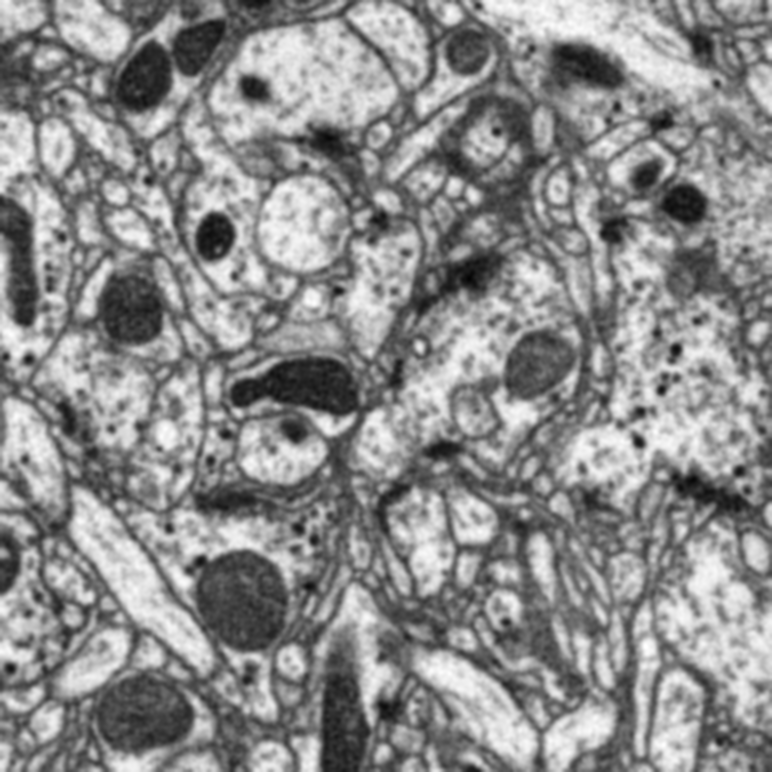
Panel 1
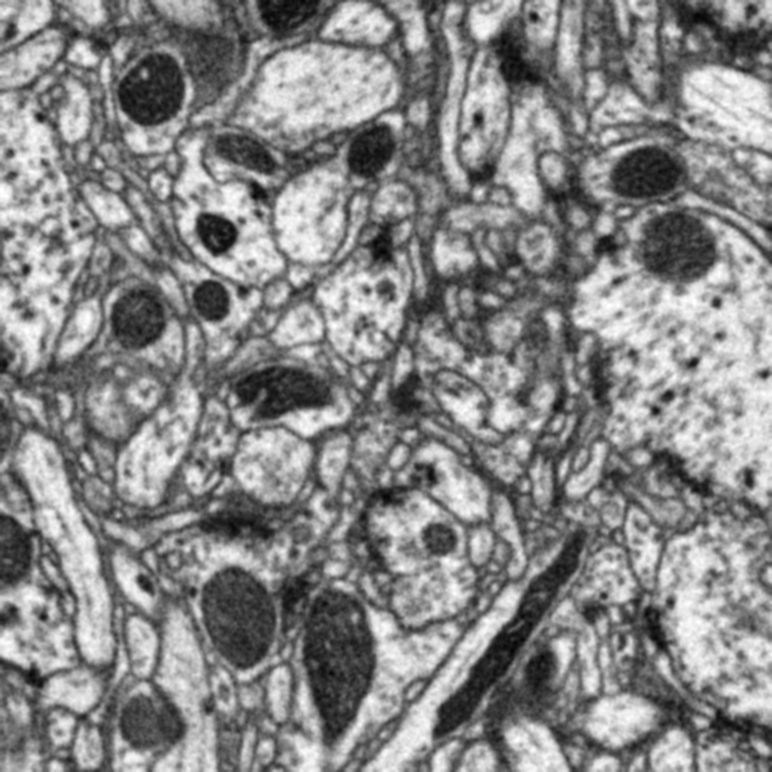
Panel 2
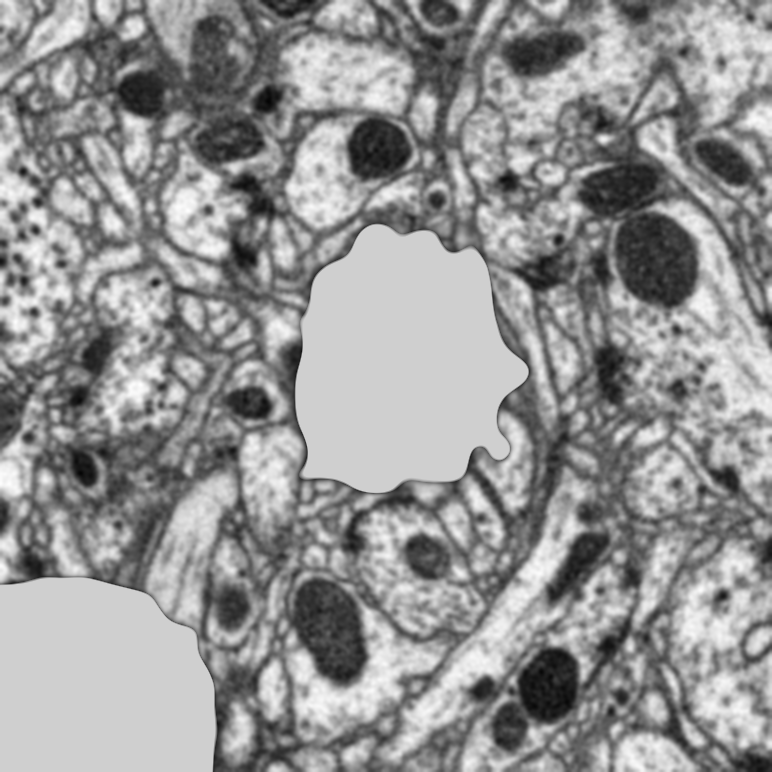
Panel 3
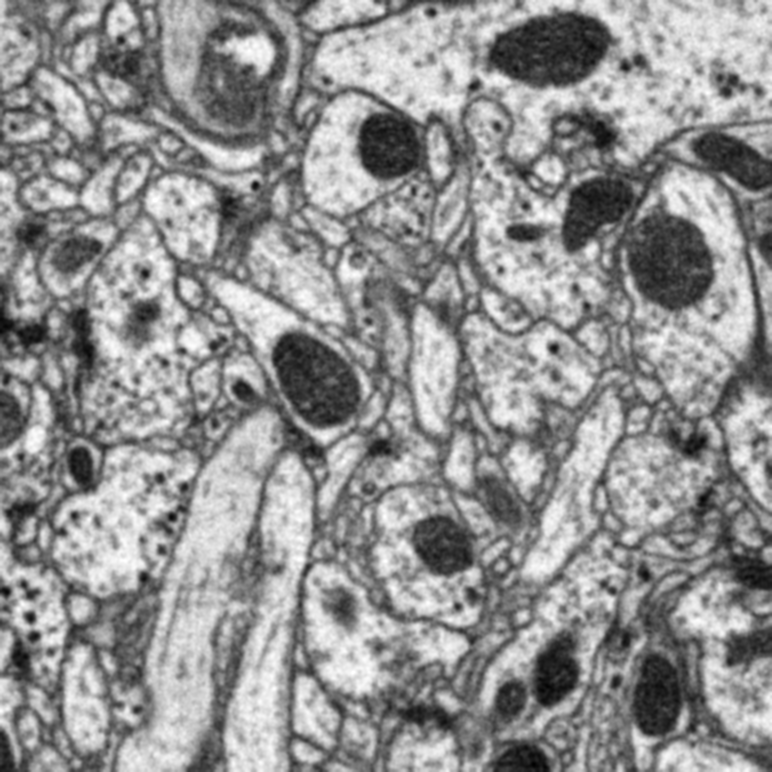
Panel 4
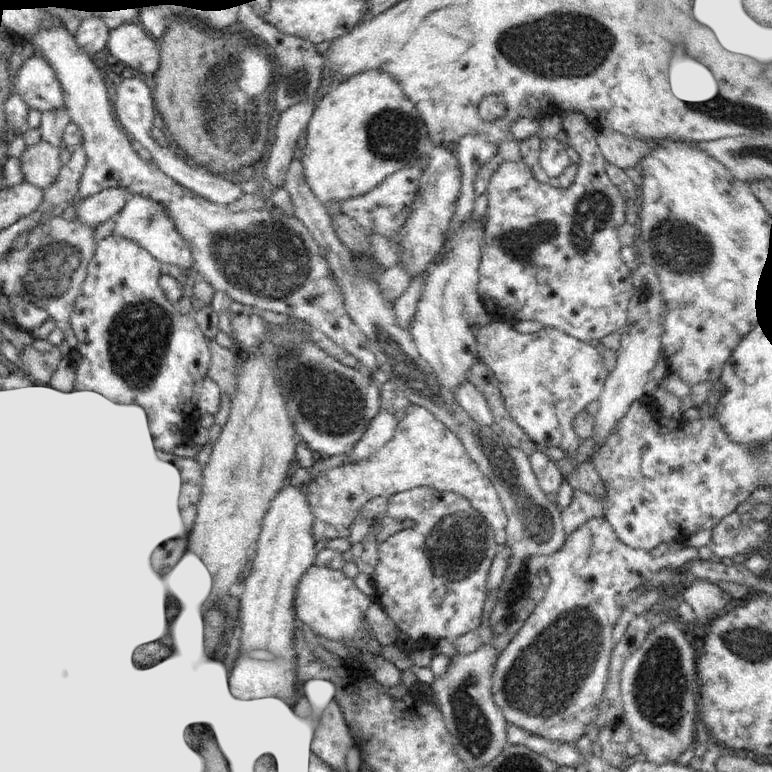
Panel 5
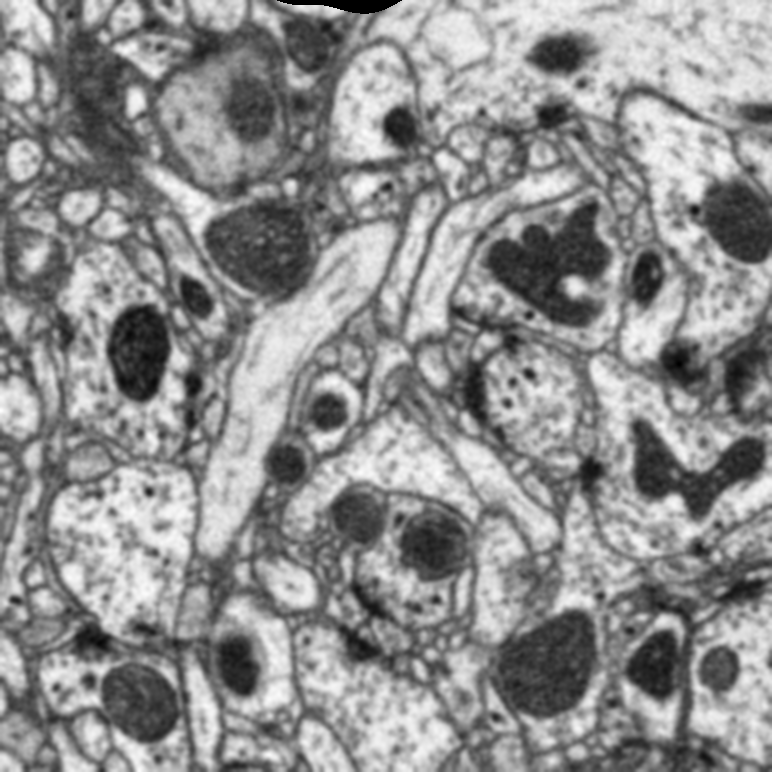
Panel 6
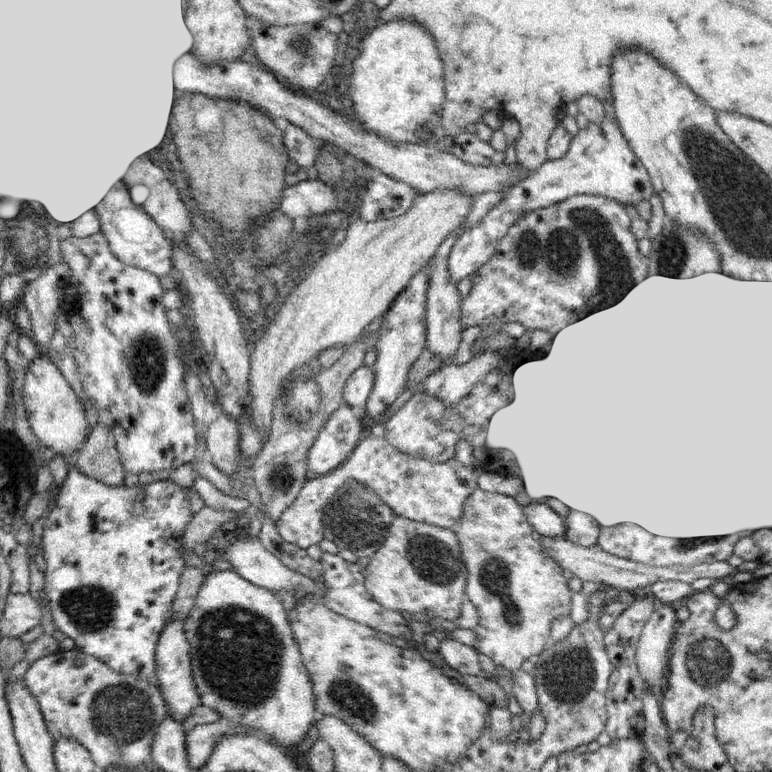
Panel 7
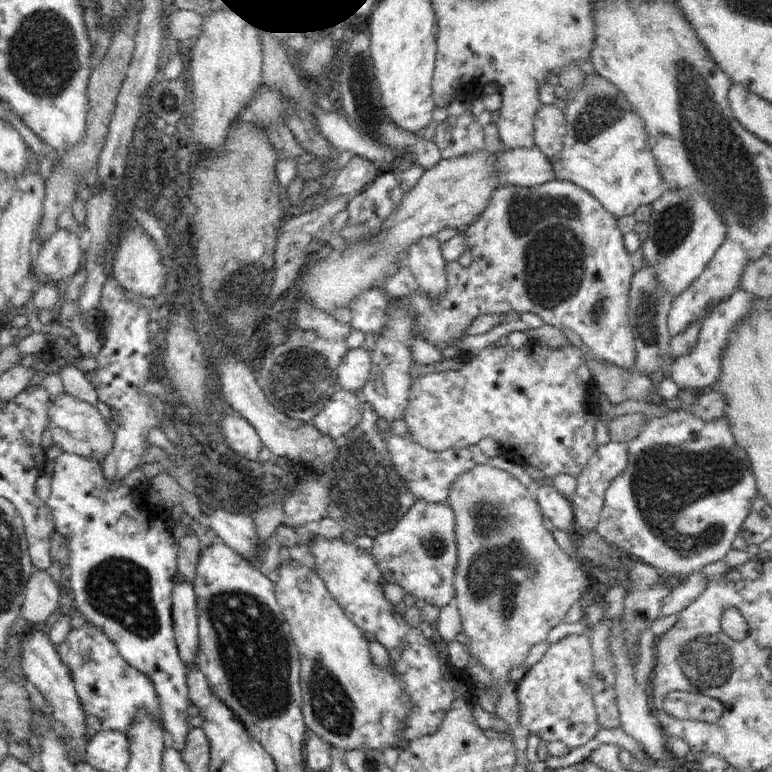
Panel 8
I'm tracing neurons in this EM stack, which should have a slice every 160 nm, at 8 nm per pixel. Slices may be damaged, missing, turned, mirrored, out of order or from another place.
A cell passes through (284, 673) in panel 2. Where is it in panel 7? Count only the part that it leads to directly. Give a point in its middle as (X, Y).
(359, 763)

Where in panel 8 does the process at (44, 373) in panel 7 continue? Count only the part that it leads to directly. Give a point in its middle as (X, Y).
(78, 427)

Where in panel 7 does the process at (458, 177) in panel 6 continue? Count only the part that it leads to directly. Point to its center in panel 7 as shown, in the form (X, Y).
(467, 147)

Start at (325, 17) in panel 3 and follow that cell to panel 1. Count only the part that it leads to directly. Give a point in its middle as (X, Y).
(403, 39)

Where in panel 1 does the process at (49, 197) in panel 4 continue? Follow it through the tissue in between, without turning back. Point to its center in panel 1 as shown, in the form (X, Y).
(127, 226)

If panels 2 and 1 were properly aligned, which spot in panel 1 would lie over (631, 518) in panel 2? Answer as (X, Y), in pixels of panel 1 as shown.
(637, 529)

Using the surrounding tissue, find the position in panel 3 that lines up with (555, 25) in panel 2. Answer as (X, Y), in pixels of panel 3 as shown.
(551, 56)

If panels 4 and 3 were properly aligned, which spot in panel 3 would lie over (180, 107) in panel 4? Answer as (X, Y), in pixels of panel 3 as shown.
(174, 105)

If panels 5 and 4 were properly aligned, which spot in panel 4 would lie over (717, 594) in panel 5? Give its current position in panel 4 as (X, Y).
(718, 591)

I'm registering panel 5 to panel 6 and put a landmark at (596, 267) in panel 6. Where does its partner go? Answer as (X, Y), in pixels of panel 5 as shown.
(606, 267)

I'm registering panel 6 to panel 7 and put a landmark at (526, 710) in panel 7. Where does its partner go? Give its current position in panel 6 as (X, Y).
(495, 712)

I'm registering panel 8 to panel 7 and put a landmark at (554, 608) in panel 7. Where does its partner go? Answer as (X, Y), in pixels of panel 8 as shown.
(546, 602)

